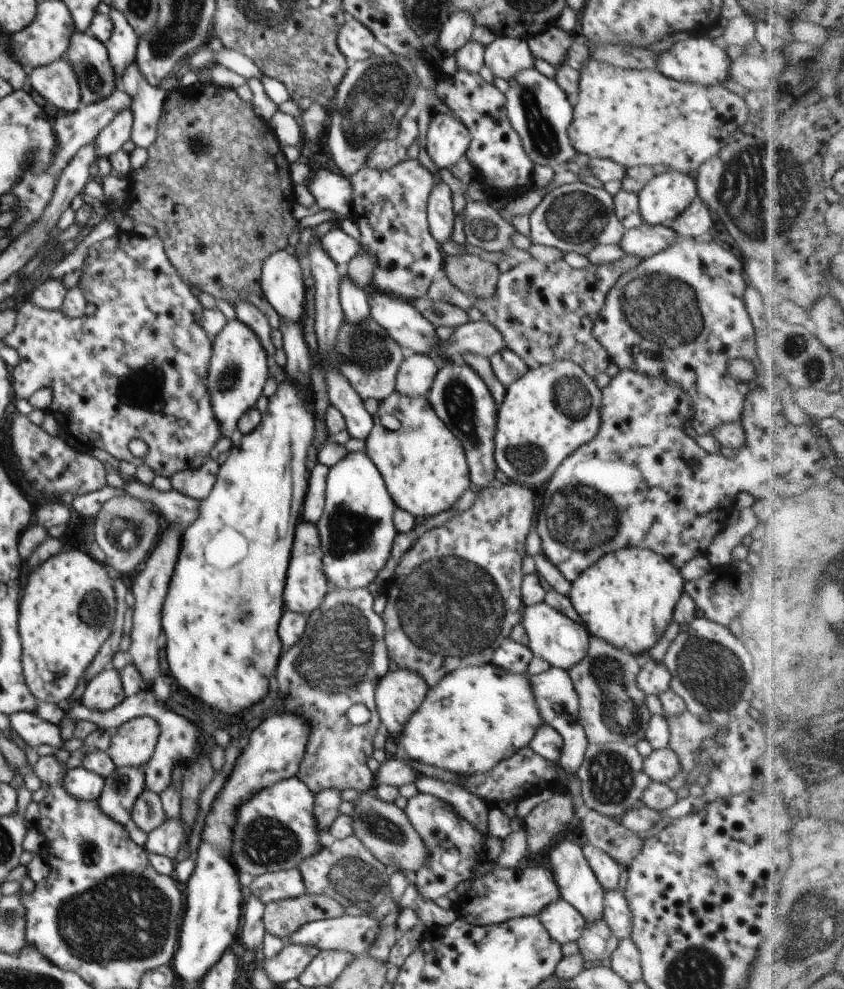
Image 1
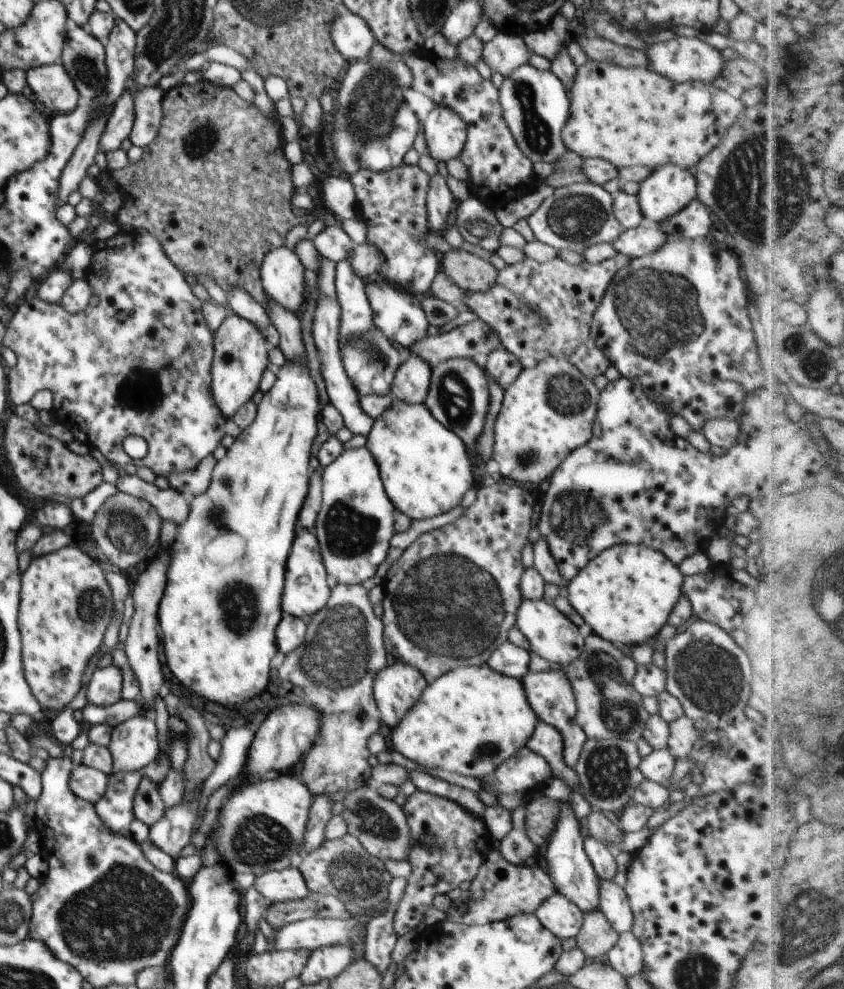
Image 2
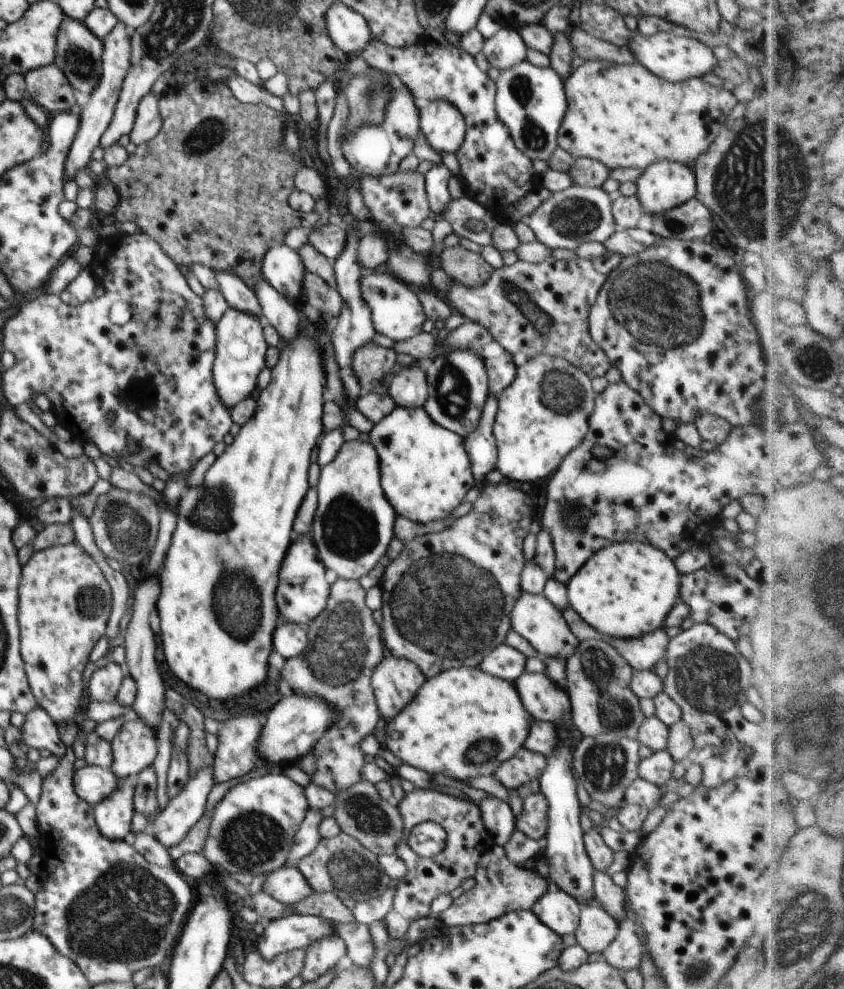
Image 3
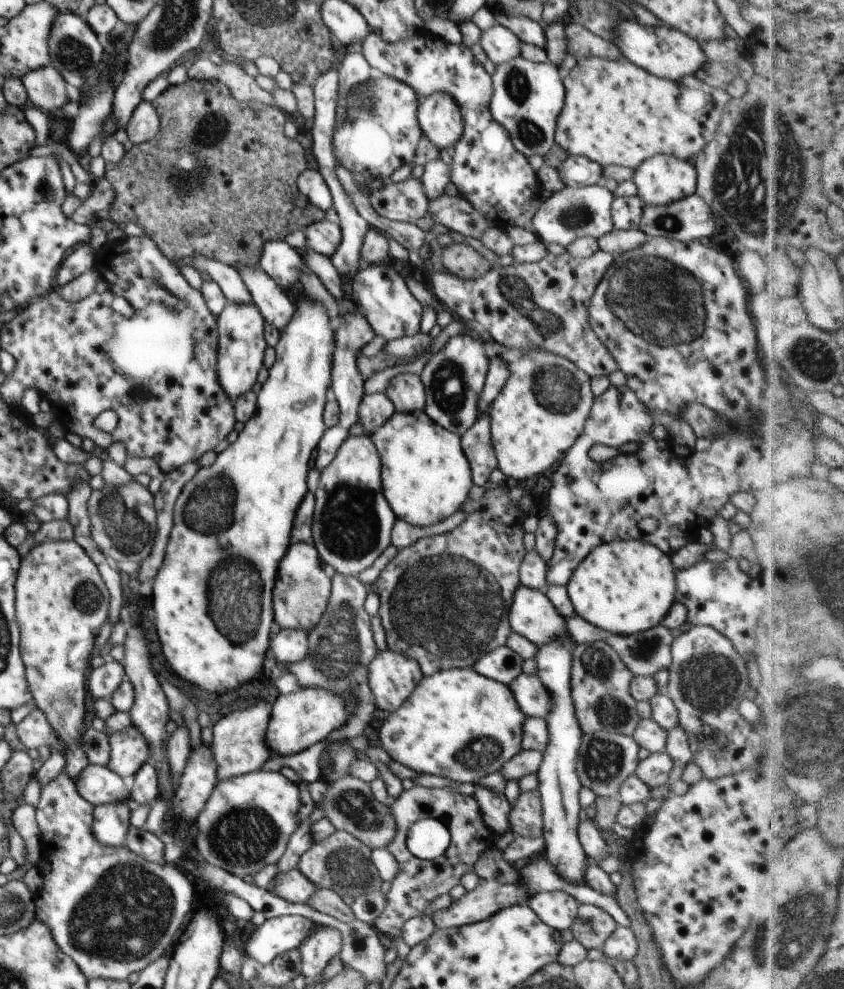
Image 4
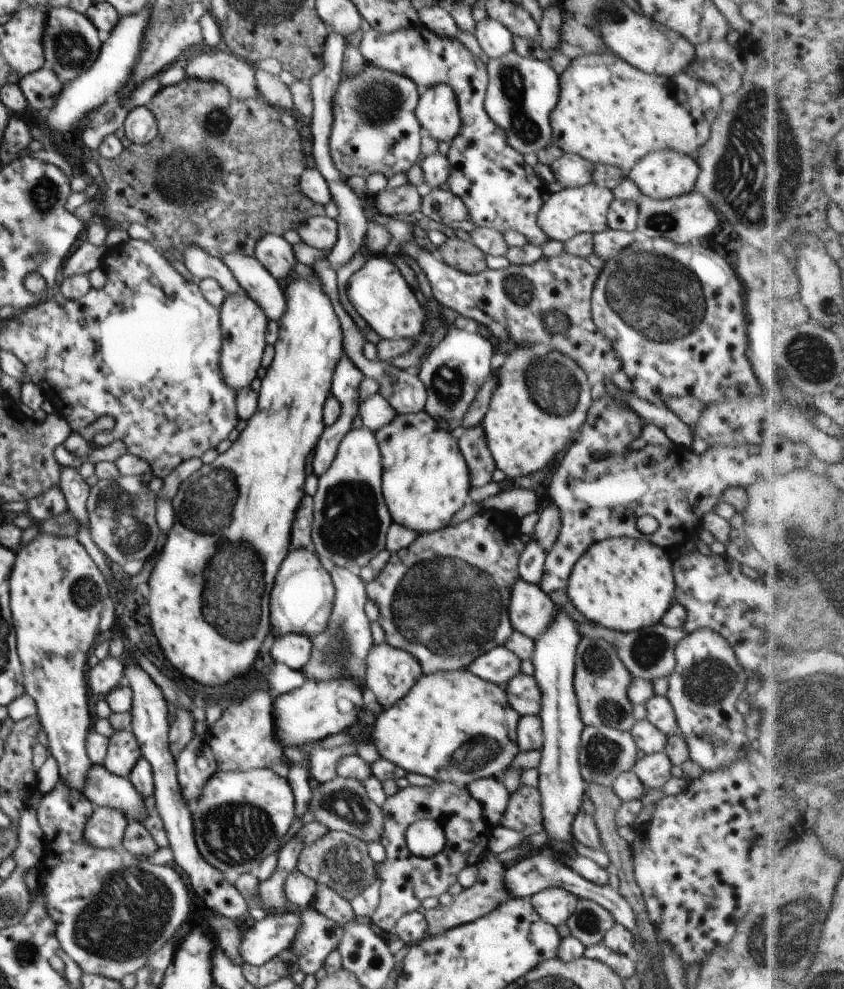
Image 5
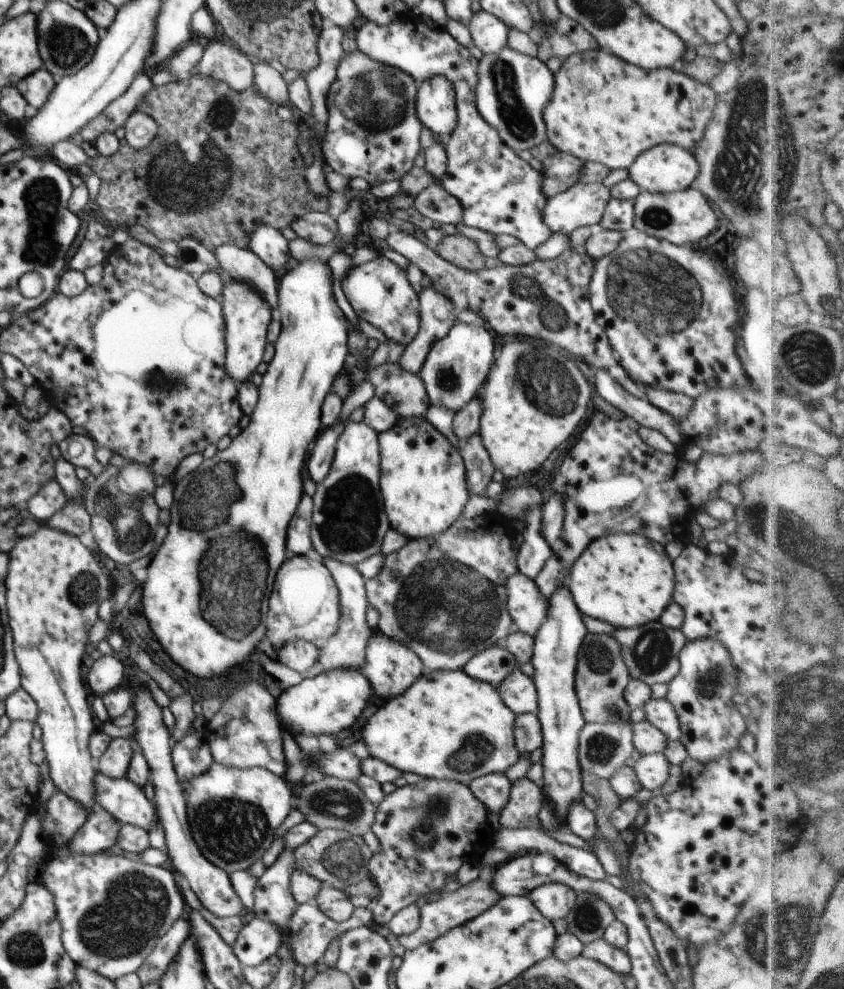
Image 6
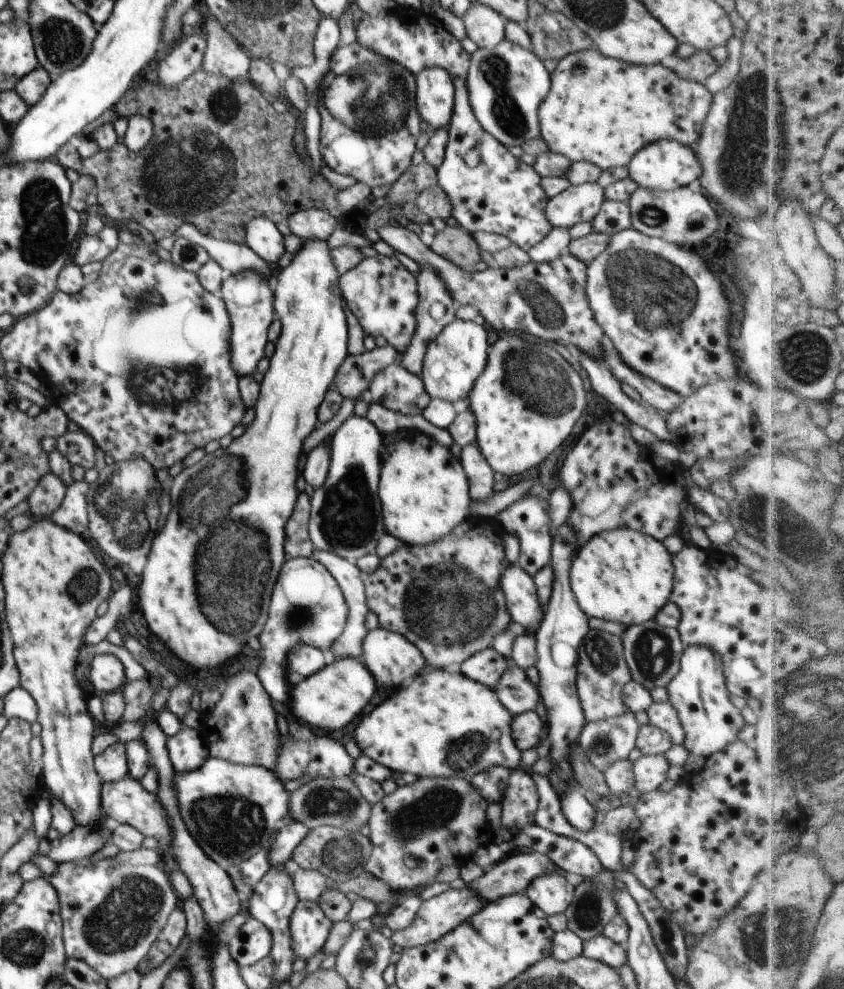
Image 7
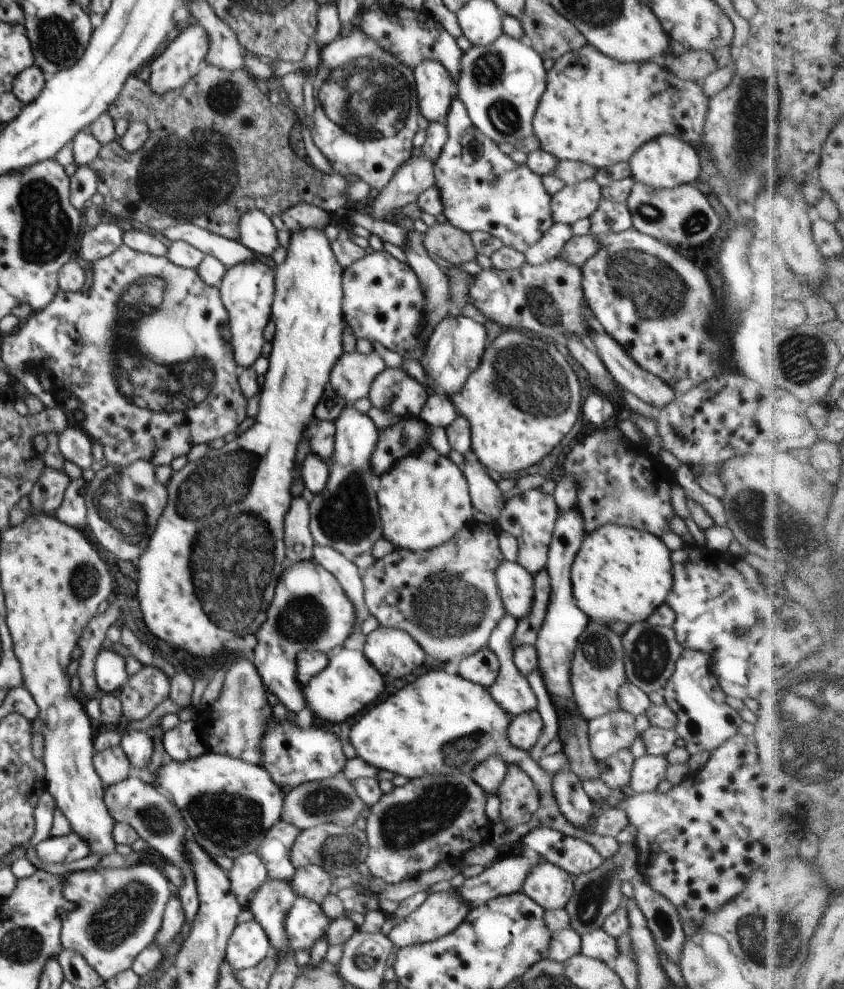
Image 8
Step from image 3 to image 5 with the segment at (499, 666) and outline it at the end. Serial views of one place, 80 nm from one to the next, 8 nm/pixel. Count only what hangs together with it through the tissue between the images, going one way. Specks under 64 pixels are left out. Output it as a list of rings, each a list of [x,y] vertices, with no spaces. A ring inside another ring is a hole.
[[[502,645],[473,659],[468,669],[472,674],[504,688],[511,678],[521,672],[521,660]]]

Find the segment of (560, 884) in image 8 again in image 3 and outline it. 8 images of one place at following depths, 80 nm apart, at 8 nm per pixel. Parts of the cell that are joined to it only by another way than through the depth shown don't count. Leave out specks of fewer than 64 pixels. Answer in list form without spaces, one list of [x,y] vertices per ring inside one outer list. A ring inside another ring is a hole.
[[[551,887],[531,908],[531,911],[561,937],[574,934],[579,925],[581,905],[562,889]]]

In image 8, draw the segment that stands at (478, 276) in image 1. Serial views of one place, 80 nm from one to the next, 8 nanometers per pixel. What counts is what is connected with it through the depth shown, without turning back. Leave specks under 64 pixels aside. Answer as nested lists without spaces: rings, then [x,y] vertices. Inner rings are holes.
[[[437,222],[424,236],[424,248],[430,254],[448,260],[450,264],[458,266],[464,262],[477,260],[478,254],[475,251],[471,233],[464,232],[449,222],[442,224]]]

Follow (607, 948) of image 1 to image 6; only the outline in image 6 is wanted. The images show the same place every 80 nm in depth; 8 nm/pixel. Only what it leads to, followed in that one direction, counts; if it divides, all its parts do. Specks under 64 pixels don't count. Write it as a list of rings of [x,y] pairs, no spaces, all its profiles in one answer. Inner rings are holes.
[[[577,893],[576,904],[565,919],[569,932],[584,944],[602,939],[606,927],[616,920],[610,905],[590,893]]]

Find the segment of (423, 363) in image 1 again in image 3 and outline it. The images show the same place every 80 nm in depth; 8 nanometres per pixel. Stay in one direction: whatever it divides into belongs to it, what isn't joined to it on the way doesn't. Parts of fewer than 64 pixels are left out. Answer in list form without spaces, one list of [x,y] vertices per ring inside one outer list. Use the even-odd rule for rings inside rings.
[[[414,363],[403,366],[402,369],[390,378],[388,394],[394,402],[401,407],[422,407],[427,402],[427,376],[425,367],[417,367]]]

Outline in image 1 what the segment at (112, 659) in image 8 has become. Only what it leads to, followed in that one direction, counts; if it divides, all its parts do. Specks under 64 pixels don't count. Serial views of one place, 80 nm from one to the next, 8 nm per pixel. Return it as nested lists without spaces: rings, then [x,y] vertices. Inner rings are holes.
[[[112,668],[99,672],[87,682],[80,704],[93,711],[106,712],[125,698],[119,671]]]

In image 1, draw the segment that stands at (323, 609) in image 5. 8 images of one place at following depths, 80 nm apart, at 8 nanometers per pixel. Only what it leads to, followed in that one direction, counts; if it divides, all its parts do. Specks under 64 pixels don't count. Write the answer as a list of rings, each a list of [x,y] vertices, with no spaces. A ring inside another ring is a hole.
[[[300,520],[296,528],[296,538],[293,540],[290,566],[288,566],[288,576],[285,580],[283,592],[285,609],[300,614],[308,614],[312,610],[317,610],[328,594],[327,584],[328,580],[323,571],[323,548],[318,529],[315,524]]]

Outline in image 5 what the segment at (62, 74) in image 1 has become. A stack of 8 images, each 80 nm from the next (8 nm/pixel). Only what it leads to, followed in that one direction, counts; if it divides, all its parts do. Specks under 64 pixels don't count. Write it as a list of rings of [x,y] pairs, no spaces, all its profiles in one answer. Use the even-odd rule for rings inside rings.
[[[46,65],[23,76],[19,85],[29,102],[28,108],[32,111],[38,110],[40,112],[41,110],[50,110],[55,105],[64,83]]]

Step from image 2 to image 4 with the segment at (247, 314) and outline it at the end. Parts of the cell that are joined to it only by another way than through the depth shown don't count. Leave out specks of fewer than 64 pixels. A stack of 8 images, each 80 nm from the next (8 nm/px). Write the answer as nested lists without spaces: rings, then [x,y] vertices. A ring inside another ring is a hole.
[[[202,256],[195,257],[194,266],[200,274],[206,273],[212,281],[217,282],[228,302],[241,305],[252,305],[252,295],[244,284],[236,268],[220,261],[210,260]]]

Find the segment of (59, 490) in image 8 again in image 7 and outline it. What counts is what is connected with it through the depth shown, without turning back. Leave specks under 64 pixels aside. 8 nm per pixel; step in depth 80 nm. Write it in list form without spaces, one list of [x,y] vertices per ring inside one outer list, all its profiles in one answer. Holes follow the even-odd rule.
[[[54,473],[44,475],[28,498],[31,512],[38,518],[50,519],[62,504],[67,488]]]

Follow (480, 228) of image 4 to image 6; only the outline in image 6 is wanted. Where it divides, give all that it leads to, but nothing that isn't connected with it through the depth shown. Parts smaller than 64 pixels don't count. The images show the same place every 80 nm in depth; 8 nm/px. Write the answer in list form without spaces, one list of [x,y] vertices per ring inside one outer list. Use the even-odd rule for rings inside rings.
[[[440,181],[427,186],[415,198],[414,206],[422,216],[440,224],[460,224],[463,222],[463,206],[460,201],[441,185]]]

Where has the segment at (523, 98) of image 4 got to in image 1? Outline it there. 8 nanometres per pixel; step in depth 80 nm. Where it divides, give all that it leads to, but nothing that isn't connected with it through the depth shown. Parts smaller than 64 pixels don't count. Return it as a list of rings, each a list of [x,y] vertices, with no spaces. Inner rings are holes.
[[[526,69],[507,80],[509,88],[505,92],[505,109],[510,124],[520,135],[524,150],[534,165],[549,166],[555,173],[567,170],[568,160],[572,160],[579,152],[572,146],[568,127],[574,120],[574,109],[568,100],[567,94],[558,86],[555,79],[544,76],[536,69]]]

